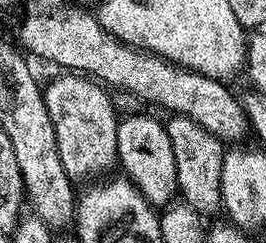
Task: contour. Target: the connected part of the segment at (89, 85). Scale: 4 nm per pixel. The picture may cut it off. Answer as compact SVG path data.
M62 72L59 75L59 78L45 83L46 107L56 132L60 164L64 164L64 172L68 172L71 182L81 184L85 178L94 178L117 163L116 132L120 118L114 115L114 102L103 83L81 72Z

